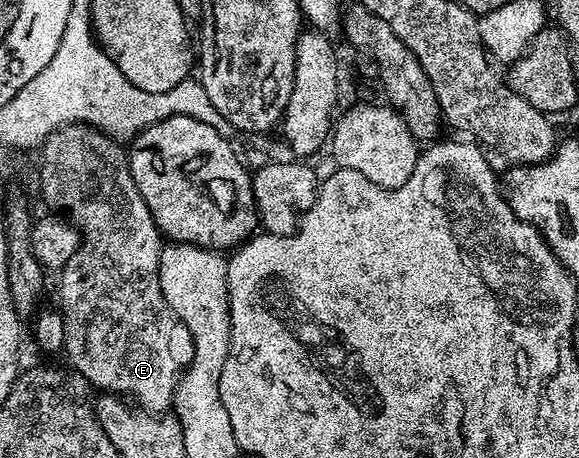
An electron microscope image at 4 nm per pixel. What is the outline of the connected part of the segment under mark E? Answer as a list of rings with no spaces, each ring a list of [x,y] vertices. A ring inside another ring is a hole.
[[[65,124],[64,127],[57,128],[55,132],[52,132],[48,139],[44,141],[42,145],[43,152],[44,157],[40,160],[40,192],[44,195],[45,202],[52,207],[49,209],[53,213],[59,214],[80,231],[80,245],[74,254],[74,258],[70,258],[70,262],[66,262],[66,266],[59,269],[58,272],[58,276],[60,276],[61,304],[59,307],[62,309],[64,318],[63,355],[68,355],[69,362],[67,361],[67,363],[75,371],[81,372],[93,389],[103,390],[108,394],[123,394],[125,397],[135,401],[143,411],[149,414],[167,413],[174,404],[176,385],[180,383],[180,377],[184,375],[188,365],[192,363],[194,358],[194,342],[192,341],[190,330],[185,324],[177,321],[172,308],[162,294],[162,286],[160,285],[162,233],[156,227],[154,218],[150,214],[142,194],[138,194],[138,186],[134,186],[134,178],[128,169],[128,153],[125,145],[119,140],[113,140],[105,132],[99,132],[90,124]]]

